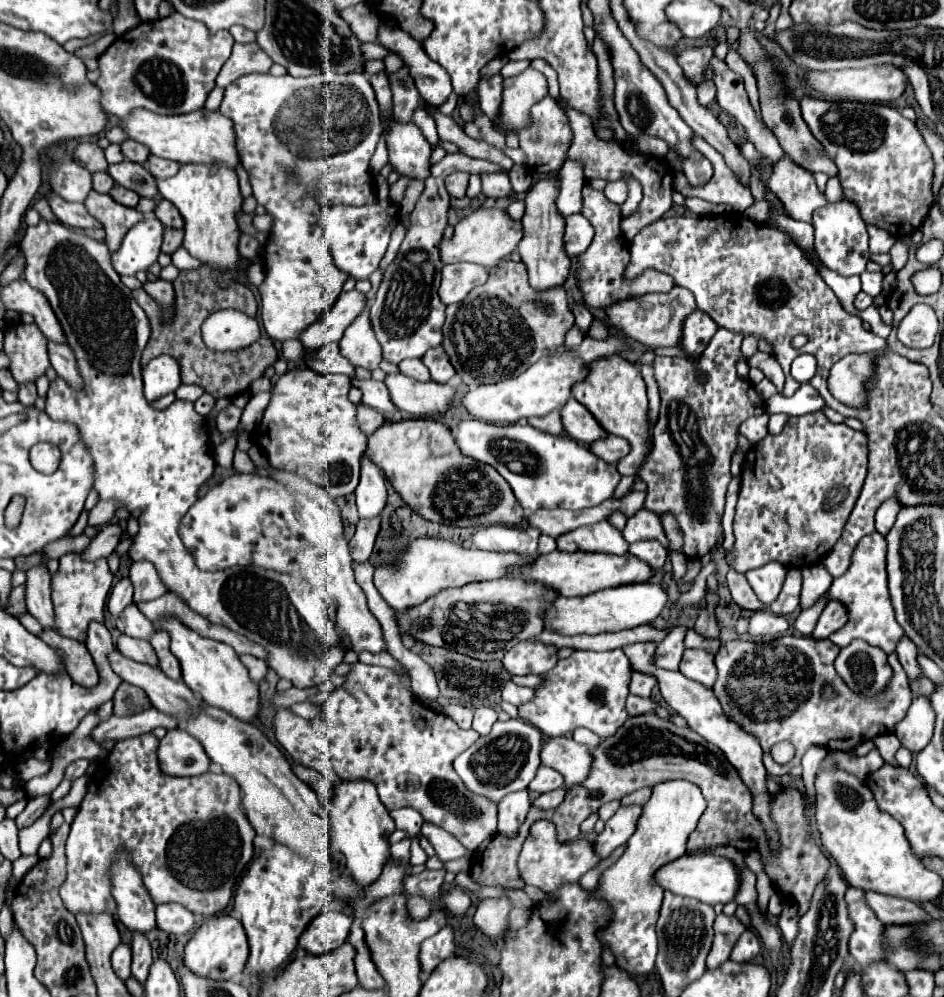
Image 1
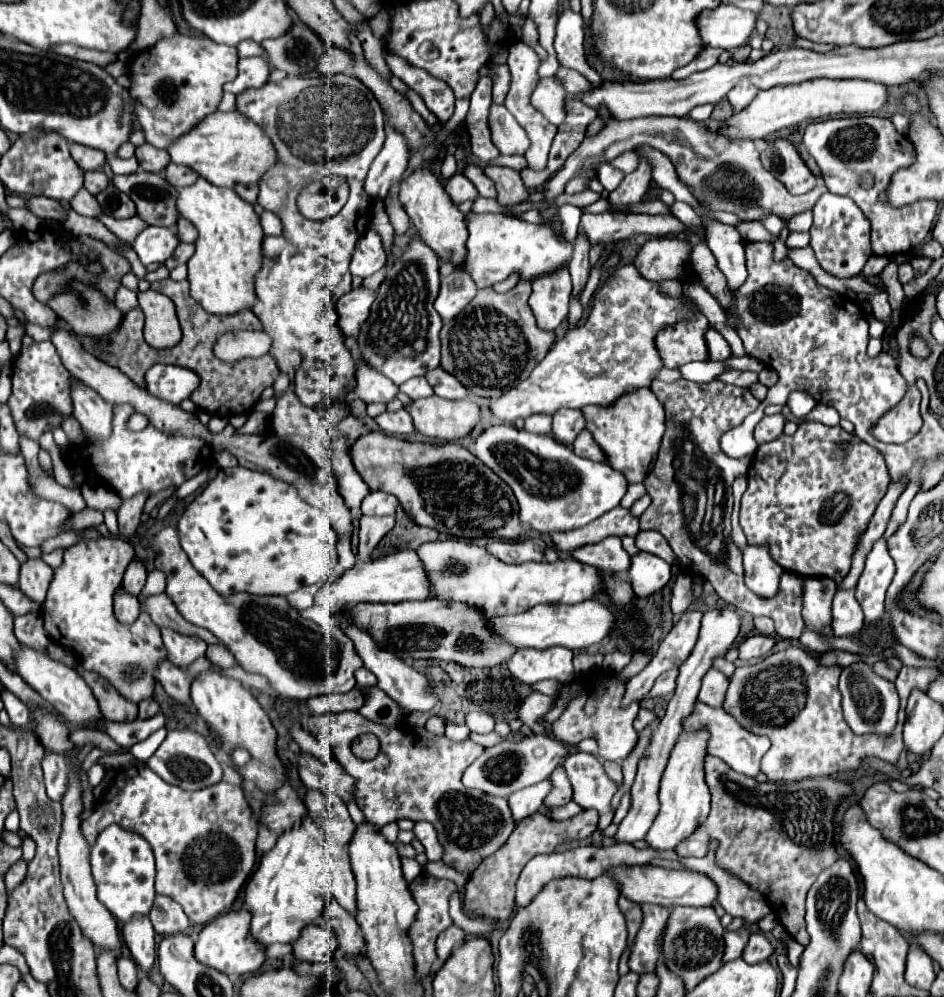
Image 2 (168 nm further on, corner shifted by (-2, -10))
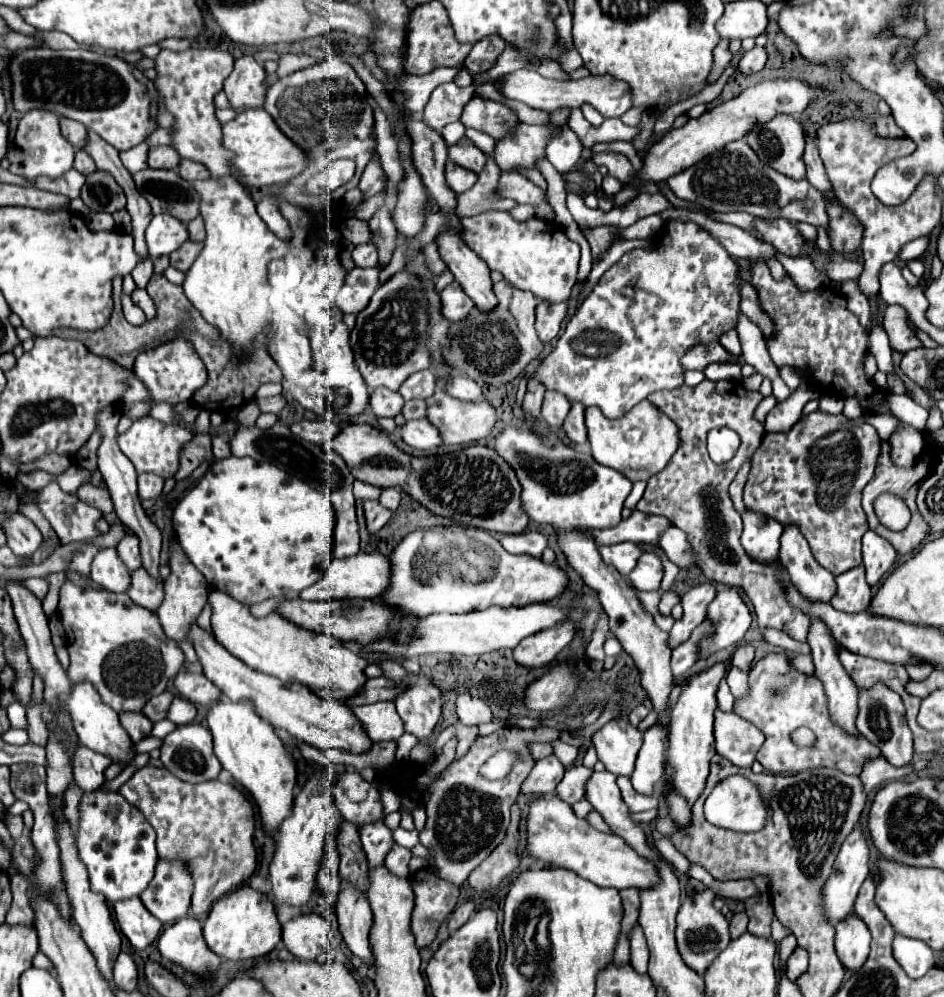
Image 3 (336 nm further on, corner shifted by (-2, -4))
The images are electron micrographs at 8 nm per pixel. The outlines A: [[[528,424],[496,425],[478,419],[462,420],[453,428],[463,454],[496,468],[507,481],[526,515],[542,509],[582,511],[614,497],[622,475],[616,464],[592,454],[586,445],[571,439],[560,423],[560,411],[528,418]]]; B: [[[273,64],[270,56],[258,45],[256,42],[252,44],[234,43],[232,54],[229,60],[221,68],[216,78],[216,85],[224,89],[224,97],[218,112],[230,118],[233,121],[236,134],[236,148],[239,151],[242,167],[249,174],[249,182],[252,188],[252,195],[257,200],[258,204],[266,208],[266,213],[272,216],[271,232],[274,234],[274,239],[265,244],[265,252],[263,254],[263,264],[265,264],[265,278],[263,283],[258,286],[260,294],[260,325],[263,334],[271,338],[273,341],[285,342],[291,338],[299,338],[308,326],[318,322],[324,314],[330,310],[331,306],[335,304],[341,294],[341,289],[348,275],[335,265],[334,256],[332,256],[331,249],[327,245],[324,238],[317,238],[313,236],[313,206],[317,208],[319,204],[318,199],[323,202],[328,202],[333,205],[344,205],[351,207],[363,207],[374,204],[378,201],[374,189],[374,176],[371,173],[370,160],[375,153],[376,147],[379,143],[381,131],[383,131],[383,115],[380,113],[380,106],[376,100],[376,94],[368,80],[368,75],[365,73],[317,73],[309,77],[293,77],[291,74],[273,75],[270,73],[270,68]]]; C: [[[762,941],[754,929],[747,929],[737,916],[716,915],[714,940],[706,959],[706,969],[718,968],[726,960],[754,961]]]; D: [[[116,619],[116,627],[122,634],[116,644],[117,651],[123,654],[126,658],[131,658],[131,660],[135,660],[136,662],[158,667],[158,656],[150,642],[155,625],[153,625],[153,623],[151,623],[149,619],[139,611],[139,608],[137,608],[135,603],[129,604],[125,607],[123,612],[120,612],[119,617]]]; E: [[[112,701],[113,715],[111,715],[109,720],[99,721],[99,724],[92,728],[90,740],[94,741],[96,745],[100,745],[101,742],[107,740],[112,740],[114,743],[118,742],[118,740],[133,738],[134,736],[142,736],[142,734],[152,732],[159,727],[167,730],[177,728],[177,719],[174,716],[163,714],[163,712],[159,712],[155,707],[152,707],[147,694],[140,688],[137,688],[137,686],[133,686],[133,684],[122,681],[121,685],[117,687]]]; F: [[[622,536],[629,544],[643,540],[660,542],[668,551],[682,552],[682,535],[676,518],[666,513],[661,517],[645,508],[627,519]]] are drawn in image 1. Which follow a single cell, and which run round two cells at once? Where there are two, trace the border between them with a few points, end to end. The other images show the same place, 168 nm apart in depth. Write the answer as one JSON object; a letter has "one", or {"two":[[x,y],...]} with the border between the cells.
{"A":{"two":[[528,424],[554,435],[563,433]]},"B":{"two":[[269,73],[251,72],[241,75],[224,89]]},"C":{"two":[[746,928],[732,947],[729,954],[730,958]]},"D":{"two":[[122,635],[131,635],[149,641]]},"E":{"two":[[151,707],[149,706],[140,712],[128,715],[113,715]]},"F":{"two":[[660,517],[662,528],[669,542],[668,548]]}}

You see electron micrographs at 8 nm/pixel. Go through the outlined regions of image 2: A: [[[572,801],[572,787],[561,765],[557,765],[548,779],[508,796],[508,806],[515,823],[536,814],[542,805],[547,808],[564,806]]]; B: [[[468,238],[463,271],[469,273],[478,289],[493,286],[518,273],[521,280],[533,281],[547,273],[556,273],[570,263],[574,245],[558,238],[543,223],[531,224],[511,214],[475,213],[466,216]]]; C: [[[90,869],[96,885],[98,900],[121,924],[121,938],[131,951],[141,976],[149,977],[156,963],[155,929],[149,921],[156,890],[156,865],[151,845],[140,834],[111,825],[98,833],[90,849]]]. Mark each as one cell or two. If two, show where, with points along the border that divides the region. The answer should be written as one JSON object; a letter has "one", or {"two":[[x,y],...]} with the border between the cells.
{"A":{"two":[[547,779],[550,781],[551,789],[544,796],[543,804]]},"B":"one","C":{"two":[[147,917],[134,916],[121,924]]}}

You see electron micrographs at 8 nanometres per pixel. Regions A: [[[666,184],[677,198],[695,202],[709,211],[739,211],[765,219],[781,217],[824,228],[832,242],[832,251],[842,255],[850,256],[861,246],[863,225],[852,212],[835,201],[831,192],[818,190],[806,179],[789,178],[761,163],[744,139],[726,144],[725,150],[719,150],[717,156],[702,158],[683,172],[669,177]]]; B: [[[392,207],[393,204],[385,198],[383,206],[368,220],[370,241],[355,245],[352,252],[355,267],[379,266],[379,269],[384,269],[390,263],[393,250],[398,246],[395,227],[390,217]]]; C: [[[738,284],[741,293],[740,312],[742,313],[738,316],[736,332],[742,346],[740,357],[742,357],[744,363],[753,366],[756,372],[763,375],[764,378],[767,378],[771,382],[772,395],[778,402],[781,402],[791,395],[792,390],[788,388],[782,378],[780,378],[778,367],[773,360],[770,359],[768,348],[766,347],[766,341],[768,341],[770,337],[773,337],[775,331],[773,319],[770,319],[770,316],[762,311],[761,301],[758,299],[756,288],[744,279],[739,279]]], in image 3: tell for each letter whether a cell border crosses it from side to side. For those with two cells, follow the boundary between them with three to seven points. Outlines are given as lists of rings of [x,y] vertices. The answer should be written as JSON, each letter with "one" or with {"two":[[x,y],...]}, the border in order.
{"A":{"two":[[835,201],[832,201],[826,207],[829,216],[828,231]]},"B":{"two":[[369,242],[377,249],[378,265]]},"C":{"two":[[742,313],[760,330],[766,340]]}}

